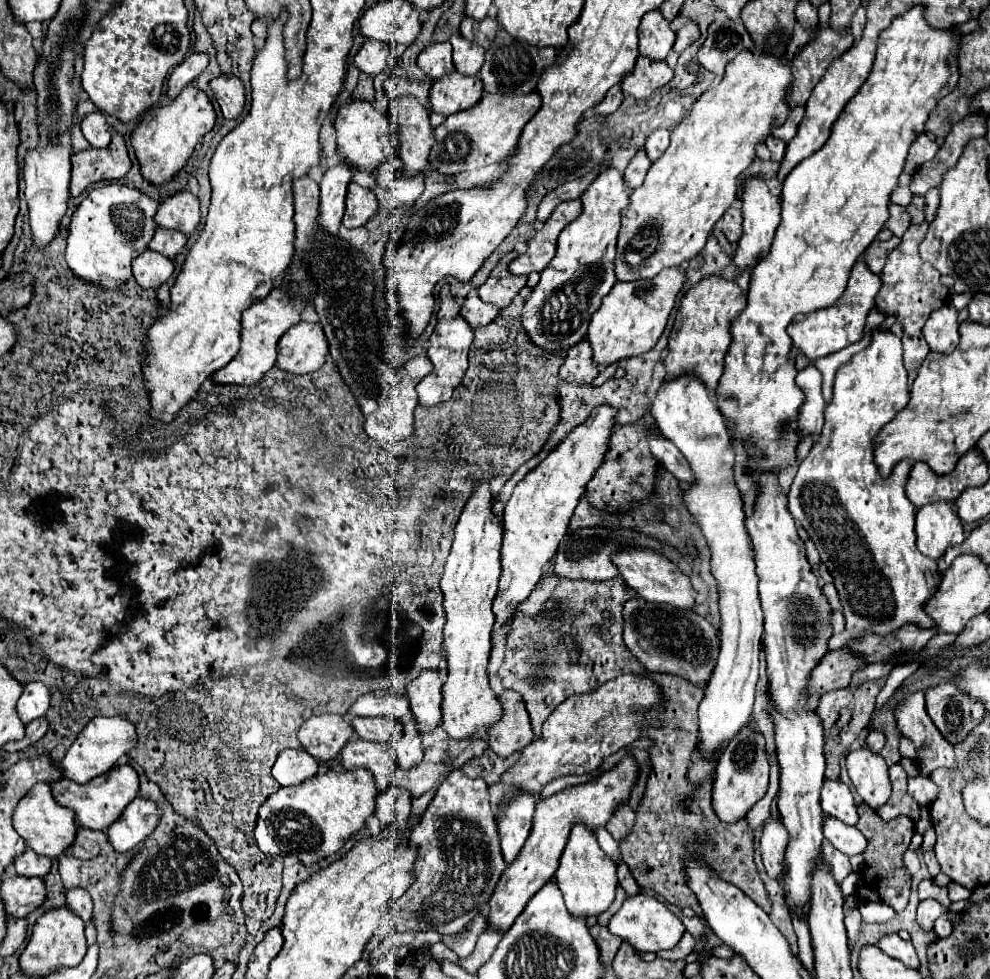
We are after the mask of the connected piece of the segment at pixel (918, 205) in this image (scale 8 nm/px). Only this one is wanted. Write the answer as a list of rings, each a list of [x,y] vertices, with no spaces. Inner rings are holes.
[[[914,195],[914,197],[912,197],[910,205],[906,207],[912,223],[922,223],[922,221],[924,221],[924,205],[926,205],[926,203],[924,203],[924,197],[922,197],[922,195]]]

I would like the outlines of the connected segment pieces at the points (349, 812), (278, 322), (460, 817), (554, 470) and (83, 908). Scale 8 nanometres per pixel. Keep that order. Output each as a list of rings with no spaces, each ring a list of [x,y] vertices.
[[[302,747],[284,749],[284,753],[278,755],[272,767],[272,777],[280,785],[290,787],[280,787],[260,807],[256,825],[256,841],[260,851],[270,855],[296,853],[302,863],[312,865],[336,853],[354,833],[364,827],[366,819],[374,813],[376,785],[372,773],[360,767],[354,767],[350,771],[328,769],[324,775],[316,773],[318,761]]]
[[[276,287],[268,293],[266,299],[260,303],[254,303],[248,311],[242,315],[242,331],[240,331],[240,351],[232,363],[216,371],[212,377],[218,385],[254,385],[268,369],[276,363],[276,345],[278,339],[300,321],[300,313],[304,311],[306,303],[296,303],[296,299],[288,299],[284,295],[284,289]]]
[[[452,771],[438,787],[426,809],[422,823],[412,831],[412,843],[420,845],[416,881],[392,903],[396,931],[438,931],[442,935],[462,931],[480,915],[494,887],[506,869],[498,849],[496,819],[488,801],[484,779],[470,779],[462,771]]]
[[[612,405],[596,407],[590,417],[574,427],[550,453],[514,487],[504,509],[504,543],[502,543],[502,577],[494,599],[496,627],[508,623],[518,605],[528,599],[544,573],[544,565],[554,557],[556,547],[566,537],[570,517],[586,483],[594,477],[610,451],[610,435],[616,427],[616,409]]]
[[[70,889],[66,891],[66,905],[82,917],[86,923],[92,919],[92,897],[84,889]]]

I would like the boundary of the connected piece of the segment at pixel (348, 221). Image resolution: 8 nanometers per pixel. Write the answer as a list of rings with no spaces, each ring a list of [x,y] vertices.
[[[356,183],[348,185],[346,191],[346,213],[342,217],[344,227],[362,227],[378,209],[378,201],[370,189]]]

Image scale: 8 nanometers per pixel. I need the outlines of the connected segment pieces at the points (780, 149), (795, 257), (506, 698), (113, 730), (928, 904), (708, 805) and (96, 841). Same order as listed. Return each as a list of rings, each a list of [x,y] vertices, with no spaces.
[[[768,137],[768,139],[766,139],[766,147],[770,149],[770,157],[772,157],[772,161],[782,161],[784,151],[786,151],[786,143],[784,143],[782,139]]]
[[[908,11],[900,17],[896,17],[892,21],[892,25],[888,29],[884,29],[878,37],[876,43],[876,59],[874,59],[874,67],[866,79],[866,83],[860,87],[860,93],[856,93],[856,97],[850,99],[850,103],[846,103],[842,115],[836,119],[836,123],[832,125],[832,133],[828,137],[828,141],[824,143],[822,149],[818,149],[814,155],[806,157],[804,161],[800,161],[784,179],[784,189],[782,189],[782,221],[776,229],[774,241],[770,245],[768,255],[764,255],[764,259],[760,259],[760,263],[752,269],[752,279],[750,279],[750,289],[748,289],[748,305],[746,309],[734,317],[732,325],[730,325],[730,335],[732,335],[732,345],[724,357],[724,375],[716,387],[716,399],[718,399],[718,411],[722,413],[722,417],[726,417],[726,421],[730,421],[734,425],[734,433],[732,439],[742,441],[746,447],[746,455],[750,459],[750,465],[756,471],[764,471],[764,473],[780,473],[782,467],[796,467],[796,449],[800,443],[800,435],[796,419],[800,413],[800,407],[804,403],[804,393],[802,389],[796,385],[796,367],[794,361],[790,361],[790,353],[792,353],[792,339],[786,333],[786,327],[794,321],[796,315],[800,313],[812,313],[824,307],[830,307],[846,289],[846,281],[850,275],[852,265],[856,263],[856,259],[866,251],[866,247],[876,239],[878,231],[884,227],[884,223],[888,221],[888,203],[890,203],[890,193],[892,189],[898,185],[898,177],[902,173],[904,161],[906,161],[906,153],[912,145],[912,141],[916,139],[916,135],[920,135],[924,131],[924,123],[928,119],[928,113],[932,111],[932,107],[936,107],[938,99],[942,99],[942,95],[948,95],[948,91],[952,91],[952,87],[956,87],[956,79],[958,79],[958,71],[956,71],[956,51],[958,51],[958,41],[960,37],[954,35],[948,29],[940,29],[934,31],[932,27],[928,27],[924,23],[924,11]]]
[[[504,691],[498,695],[498,701],[502,705],[502,717],[488,727],[488,743],[496,755],[508,757],[532,743],[534,735],[520,693]]]
[[[94,717],[76,737],[72,747],[66,751],[64,759],[58,763],[62,777],[74,781],[74,783],[88,783],[96,775],[102,775],[110,771],[116,761],[126,755],[136,745],[136,731],[132,723],[124,717]]]
[[[924,899],[920,901],[918,905],[918,923],[924,927],[924,929],[932,929],[934,927],[934,921],[946,913],[946,907],[942,907],[936,899]]]
[[[646,673],[662,693],[660,709],[650,707],[644,711],[644,723],[640,739],[650,739],[650,763],[652,773],[646,783],[644,797],[636,809],[636,823],[628,837],[620,841],[620,853],[624,863],[630,867],[632,877],[640,887],[650,887],[662,895],[668,903],[676,907],[692,907],[704,927],[708,927],[702,917],[698,899],[692,895],[686,883],[684,853],[696,851],[708,867],[726,883],[736,885],[750,899],[754,899],[766,913],[770,913],[772,901],[754,865],[754,831],[746,819],[736,823],[724,823],[716,817],[712,809],[712,783],[714,777],[706,779],[700,787],[692,785],[688,779],[688,769],[692,765],[692,755],[698,745],[698,705],[704,699],[704,689],[688,683],[670,673]]]
[[[78,829],[74,843],[70,845],[68,853],[72,853],[78,859],[92,859],[96,857],[102,847],[108,845],[108,837],[104,831],[94,831],[94,829]]]

